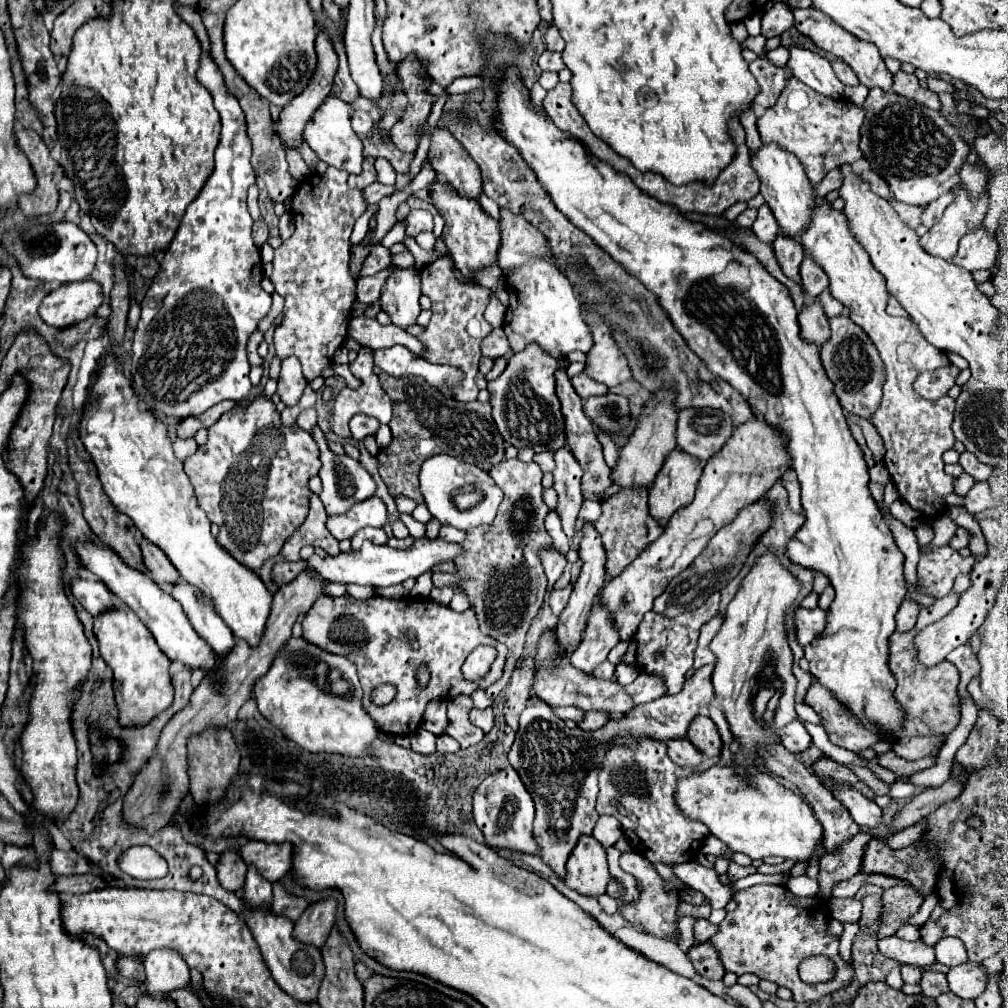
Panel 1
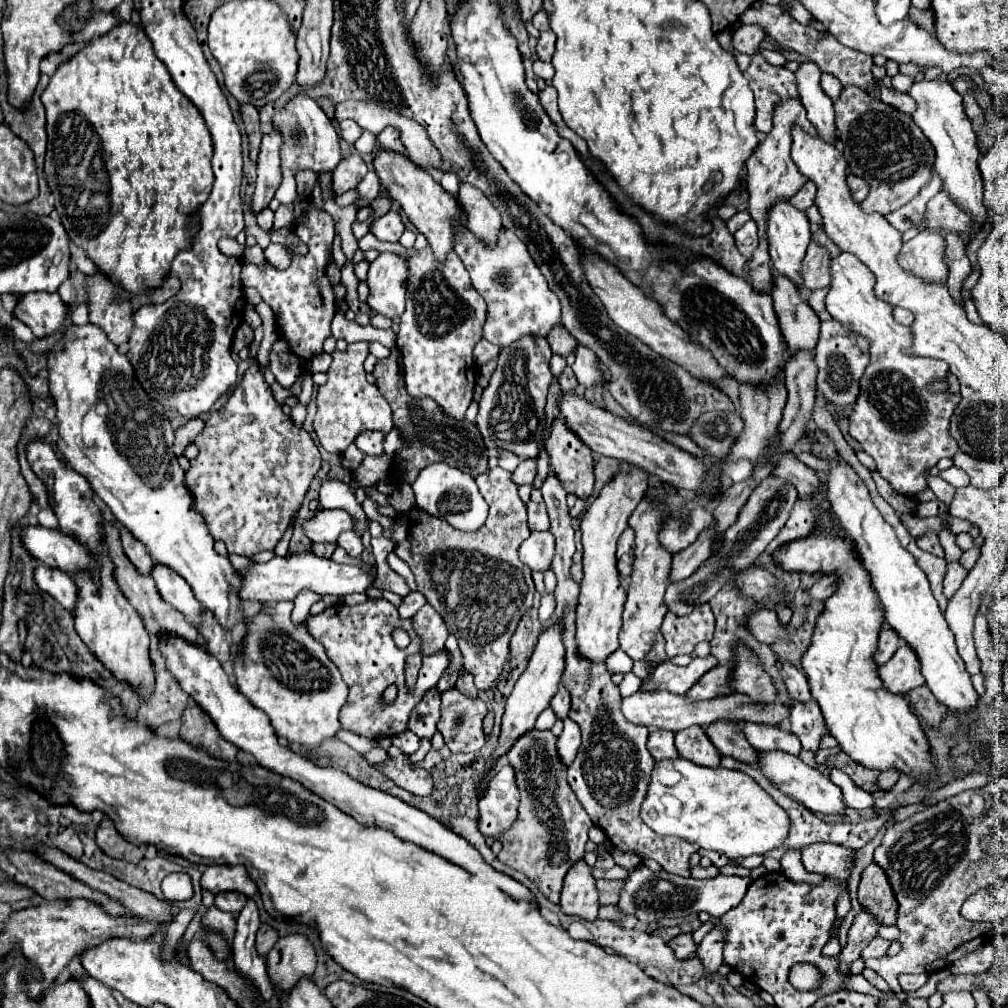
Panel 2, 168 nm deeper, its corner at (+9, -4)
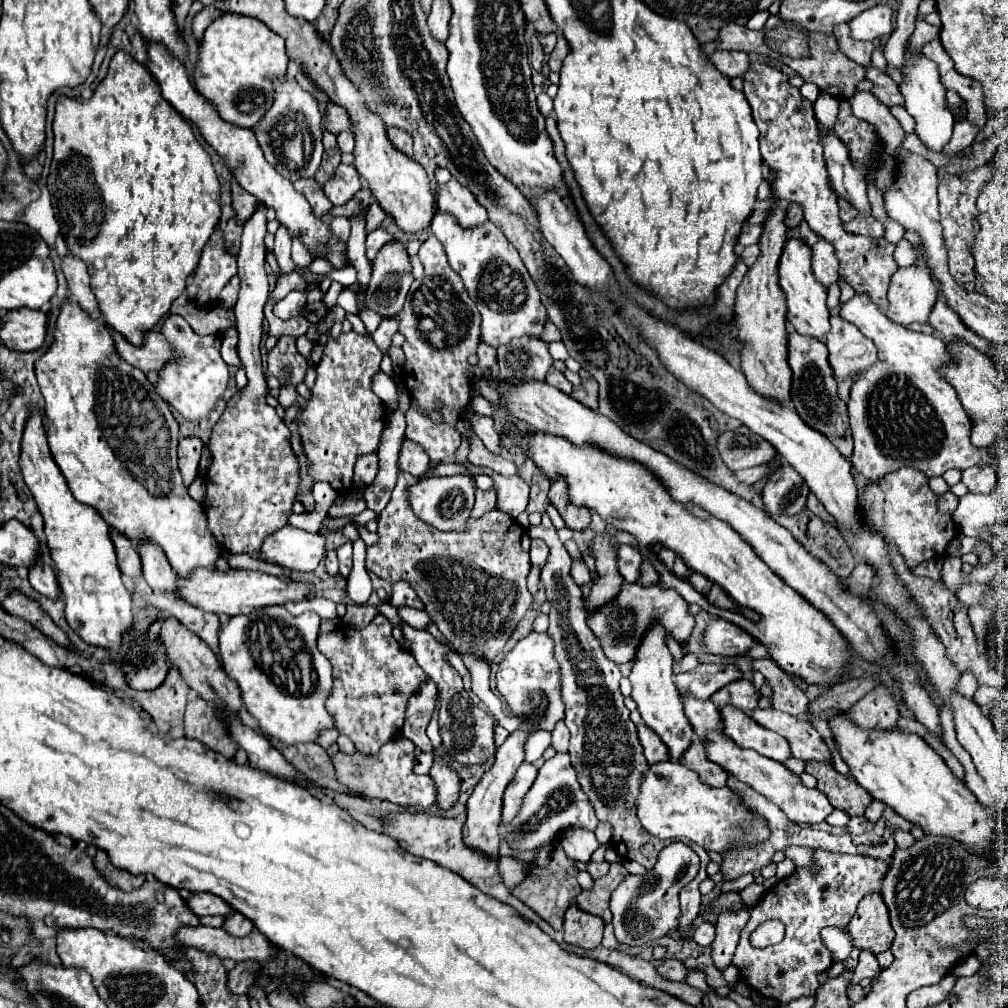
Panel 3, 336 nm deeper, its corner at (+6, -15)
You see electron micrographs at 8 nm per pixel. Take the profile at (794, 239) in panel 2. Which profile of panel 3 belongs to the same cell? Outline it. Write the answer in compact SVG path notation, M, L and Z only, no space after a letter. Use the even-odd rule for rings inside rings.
M789 239L781 261L779 261L779 285L787 295L787 321L793 325L793 329L799 335L813 337L819 341L825 341L825 335L829 331L829 309L825 305L827 299L827 289L815 279L811 271L811 249L799 241L799 239Z

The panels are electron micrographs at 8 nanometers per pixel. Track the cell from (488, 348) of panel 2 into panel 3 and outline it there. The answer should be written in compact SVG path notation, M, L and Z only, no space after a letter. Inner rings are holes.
M479 343L479 351L477 351L477 357L479 357L479 369L481 371L487 371L491 367L495 367L497 359L495 359L495 349L487 347L487 343Z

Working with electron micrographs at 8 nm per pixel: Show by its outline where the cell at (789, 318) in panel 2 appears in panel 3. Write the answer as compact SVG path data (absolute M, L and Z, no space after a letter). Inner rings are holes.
M789 333L789 365L793 371L791 381L791 401L799 417L815 431L825 435L827 439L845 437L849 431L849 415L845 401L837 395L837 381L833 377L831 365L827 363L827 347L825 343L803 337L797 333Z

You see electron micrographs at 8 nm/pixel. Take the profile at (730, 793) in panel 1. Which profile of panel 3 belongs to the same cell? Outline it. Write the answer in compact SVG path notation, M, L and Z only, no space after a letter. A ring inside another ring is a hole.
M663 761L651 765L639 783L639 795L635 797L637 817L647 833L659 839L689 839L703 849L725 851L729 843L747 843L755 847L759 841L767 839L769 827L741 805L737 793L729 787L713 789L699 781L699 777L683 767L681 763Z

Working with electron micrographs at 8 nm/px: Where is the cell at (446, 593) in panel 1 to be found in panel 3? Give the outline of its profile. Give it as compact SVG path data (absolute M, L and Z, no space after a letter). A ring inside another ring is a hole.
M409 625L403 627L405 639L411 643L411 653L419 667L427 673L431 681L435 681L441 697L441 711L439 711L439 727L441 727L441 739L443 739L443 751L453 757L455 761L463 765L491 765L495 759L495 743L493 743L493 729L495 729L495 717L487 711L479 709L469 693L463 687L461 675L443 659L445 653L449 653L447 647L439 645L429 631L415 631Z

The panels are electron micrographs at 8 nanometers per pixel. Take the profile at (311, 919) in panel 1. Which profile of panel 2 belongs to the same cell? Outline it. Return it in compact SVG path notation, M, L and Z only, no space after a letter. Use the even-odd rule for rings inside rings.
M286 934L268 952L266 968L274 986L290 990L302 976L314 974L316 960L314 944L304 934Z

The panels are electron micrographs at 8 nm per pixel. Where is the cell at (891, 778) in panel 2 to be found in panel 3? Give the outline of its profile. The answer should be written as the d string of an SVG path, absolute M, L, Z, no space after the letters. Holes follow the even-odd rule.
M873 801L869 807L867 807L867 811L865 811L865 819L867 821L871 821L871 823L875 823L879 817L881 817L881 813L883 813L883 809L885 809L885 805L881 803L881 801Z

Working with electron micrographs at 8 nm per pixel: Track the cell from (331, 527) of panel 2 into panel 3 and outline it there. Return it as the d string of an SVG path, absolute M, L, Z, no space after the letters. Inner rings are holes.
M281 527L263 541L259 559L289 571L313 571L325 557L325 537L297 527Z

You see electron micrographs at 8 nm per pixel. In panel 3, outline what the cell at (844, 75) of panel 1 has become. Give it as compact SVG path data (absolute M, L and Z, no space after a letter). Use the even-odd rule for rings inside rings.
M821 93L819 99L813 103L813 111L815 111L815 119L819 121L819 127L823 129L833 129L833 125L837 123L837 107L839 101L827 93Z

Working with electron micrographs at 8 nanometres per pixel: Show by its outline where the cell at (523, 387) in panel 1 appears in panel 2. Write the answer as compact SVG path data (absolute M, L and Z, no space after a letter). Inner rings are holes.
M524 336L522 340L500 350L498 368L492 374L490 384L484 388L476 426L484 440L492 440L498 448L514 452L520 458L538 458L546 448L546 394L552 382L550 374L550 346L546 338Z

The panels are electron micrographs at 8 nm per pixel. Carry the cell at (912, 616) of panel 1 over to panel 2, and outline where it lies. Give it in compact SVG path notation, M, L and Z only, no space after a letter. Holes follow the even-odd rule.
M886 626L882 632L880 632L880 640L878 640L878 650L874 654L874 660L878 666L886 664L890 660L890 656L898 650L900 646L900 636L896 636L896 630Z

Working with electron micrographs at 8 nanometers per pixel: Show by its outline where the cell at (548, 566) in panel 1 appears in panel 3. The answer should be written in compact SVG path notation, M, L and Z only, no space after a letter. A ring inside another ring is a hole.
M533 539L531 541L531 563L543 567L543 563L547 561L549 555L549 547L543 543L543 539Z

